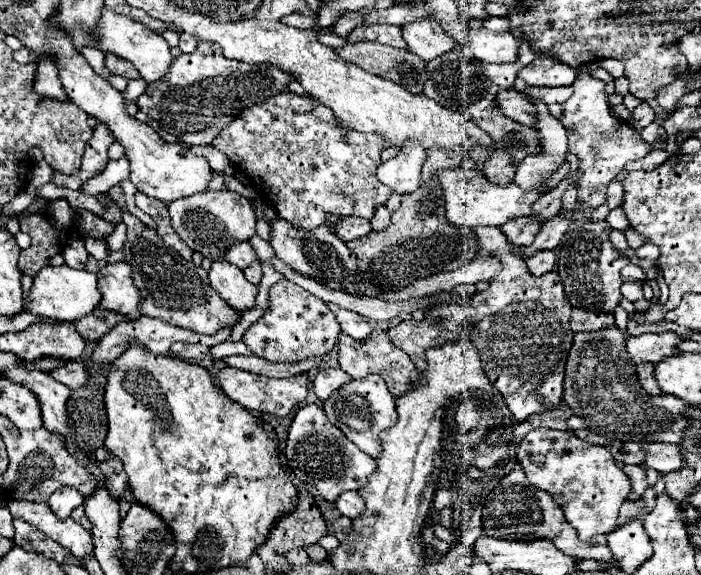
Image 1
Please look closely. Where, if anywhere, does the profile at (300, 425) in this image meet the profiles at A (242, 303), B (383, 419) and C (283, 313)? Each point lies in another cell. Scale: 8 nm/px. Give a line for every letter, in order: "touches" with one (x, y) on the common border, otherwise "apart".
A: apart
B: touches (346, 436)
C: apart

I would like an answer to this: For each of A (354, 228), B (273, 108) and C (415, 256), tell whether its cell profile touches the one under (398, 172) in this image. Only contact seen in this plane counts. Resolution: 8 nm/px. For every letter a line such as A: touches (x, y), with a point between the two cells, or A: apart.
A: apart
B: touches (381, 182)
C: touches (420, 176)

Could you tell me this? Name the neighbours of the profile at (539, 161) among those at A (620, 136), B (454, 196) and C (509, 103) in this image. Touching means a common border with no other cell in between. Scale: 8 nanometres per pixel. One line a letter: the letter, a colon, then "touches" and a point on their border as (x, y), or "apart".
A: touches (566, 134)
B: touches (524, 189)
C: touches (534, 111)

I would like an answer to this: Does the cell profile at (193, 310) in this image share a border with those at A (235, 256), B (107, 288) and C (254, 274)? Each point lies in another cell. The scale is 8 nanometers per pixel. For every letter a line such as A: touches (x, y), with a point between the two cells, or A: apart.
A: apart
B: touches (135, 285)
C: apart

